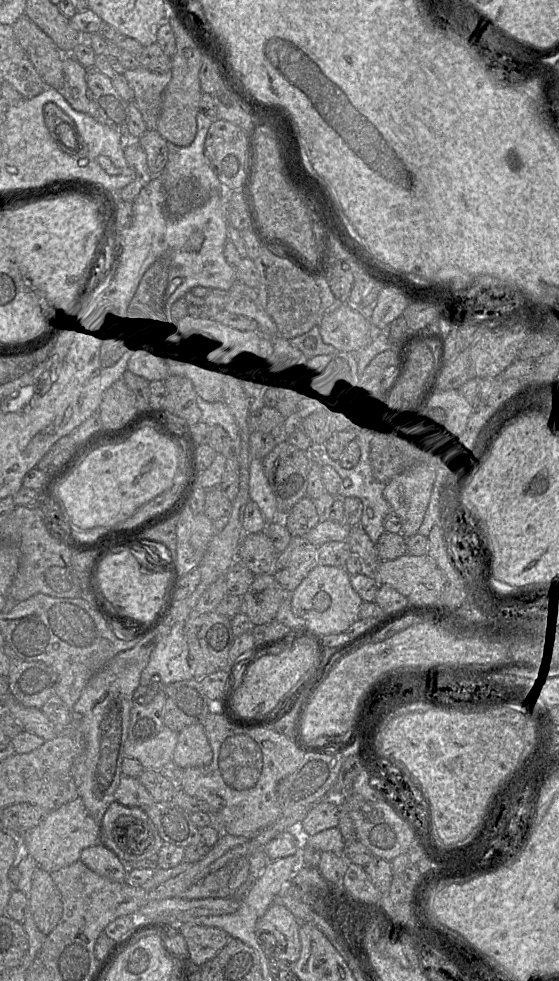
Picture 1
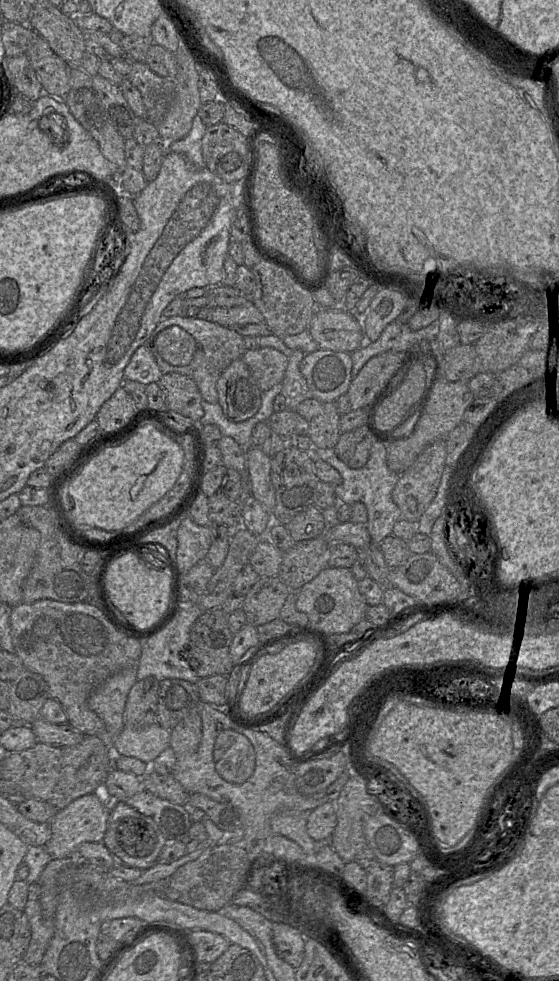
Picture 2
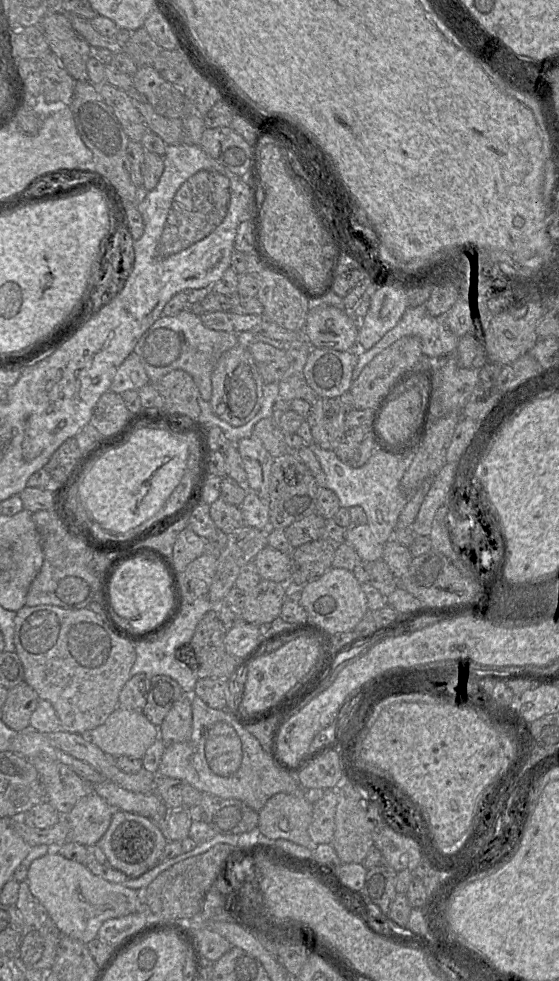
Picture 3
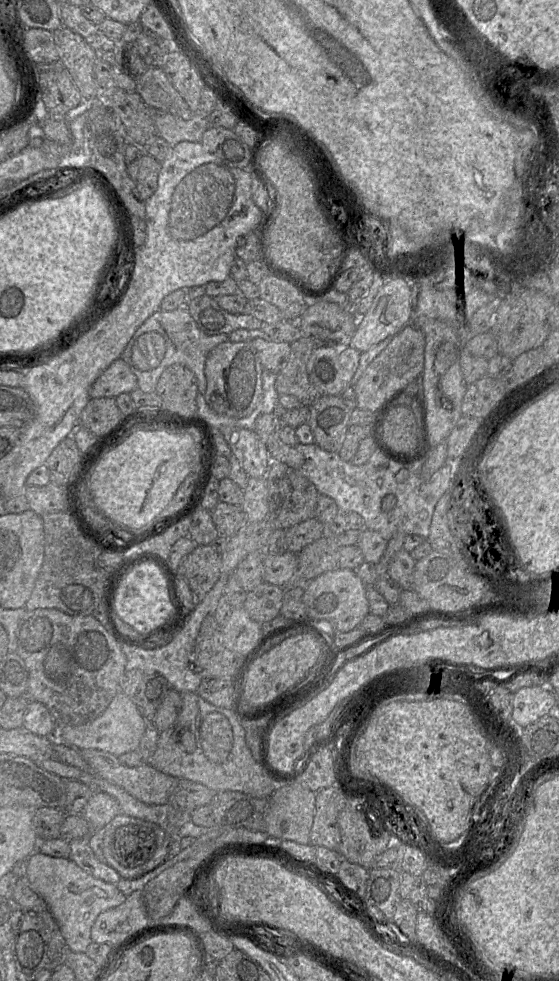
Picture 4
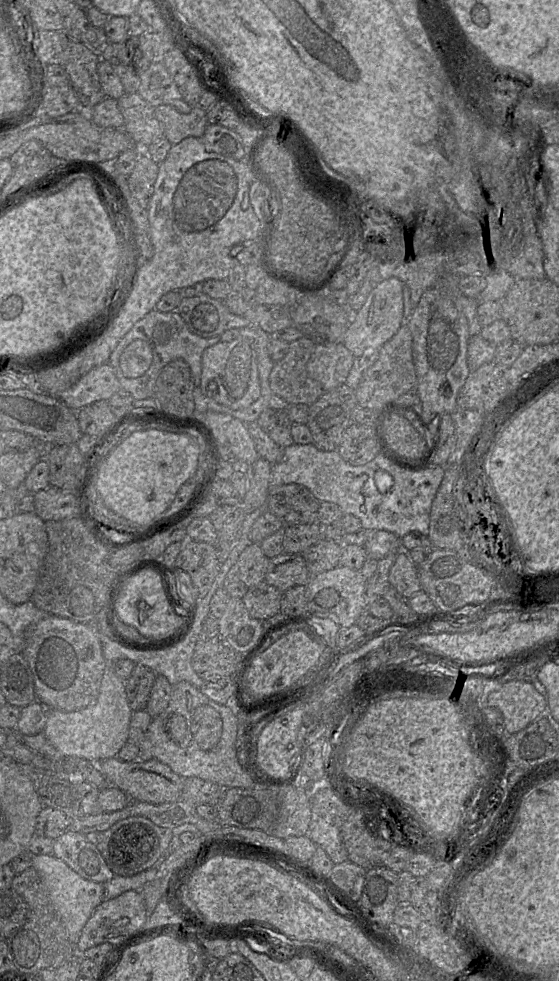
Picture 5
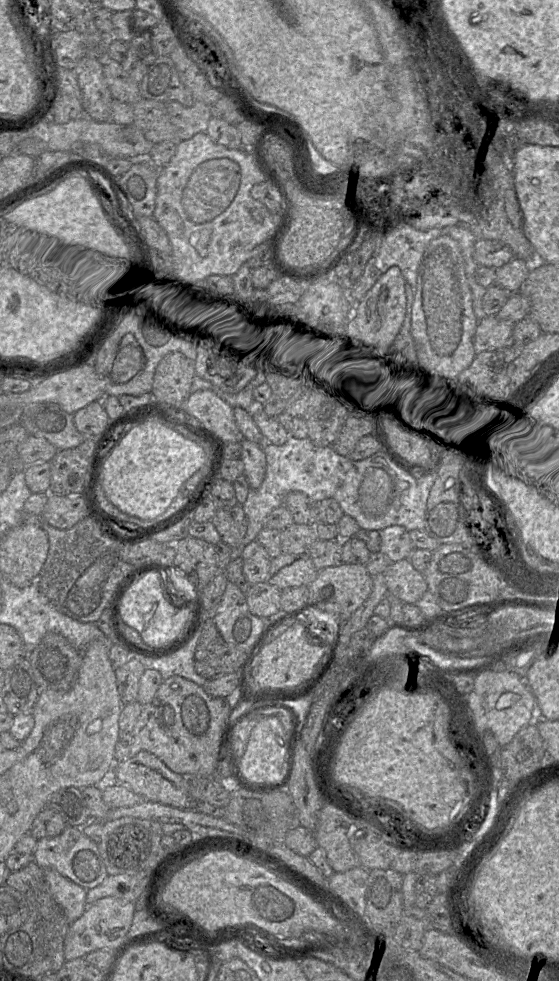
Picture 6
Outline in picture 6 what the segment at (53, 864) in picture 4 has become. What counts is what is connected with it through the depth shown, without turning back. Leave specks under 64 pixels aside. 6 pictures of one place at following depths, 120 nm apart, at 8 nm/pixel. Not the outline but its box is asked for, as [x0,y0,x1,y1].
[44,868,87,926]

